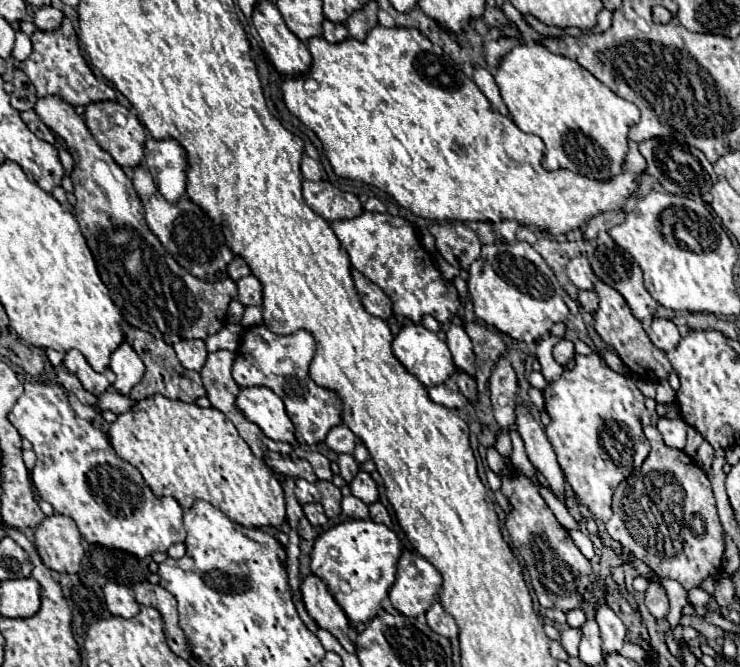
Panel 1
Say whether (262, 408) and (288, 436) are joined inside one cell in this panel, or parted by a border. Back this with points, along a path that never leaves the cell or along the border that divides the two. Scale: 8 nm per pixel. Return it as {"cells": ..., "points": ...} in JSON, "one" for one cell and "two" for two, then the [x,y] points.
{"cells":"one","points":[[264,412]]}

